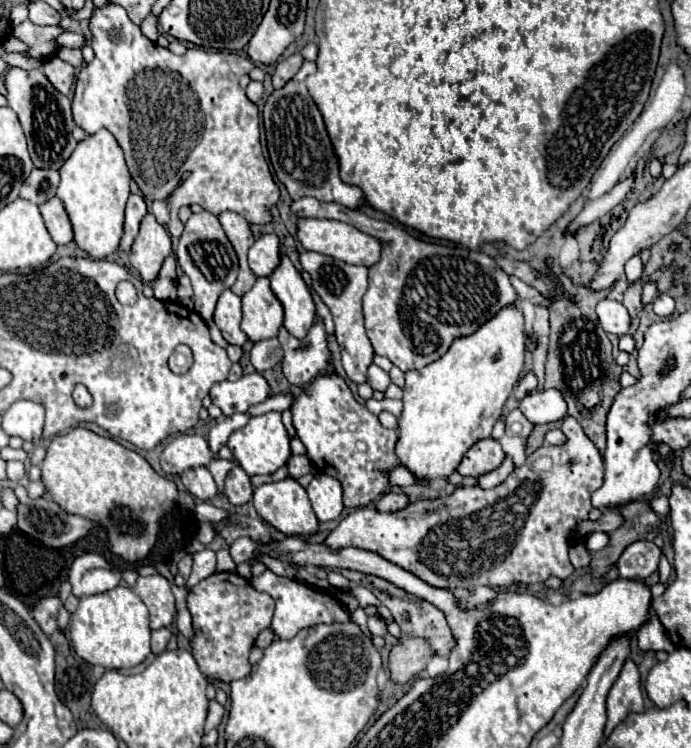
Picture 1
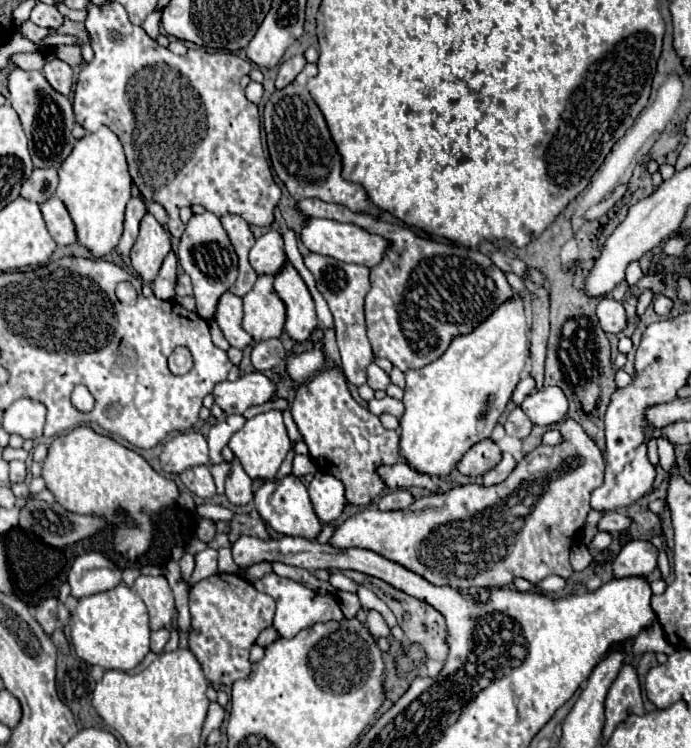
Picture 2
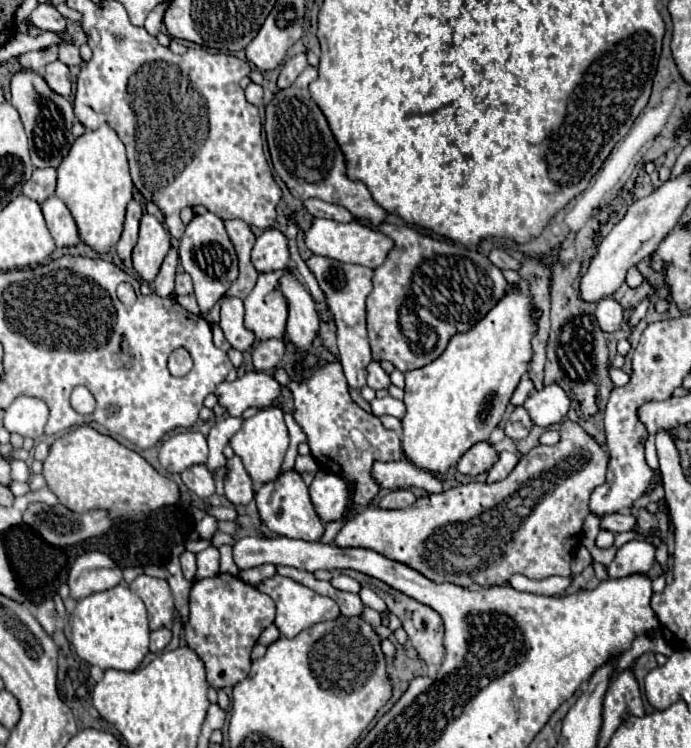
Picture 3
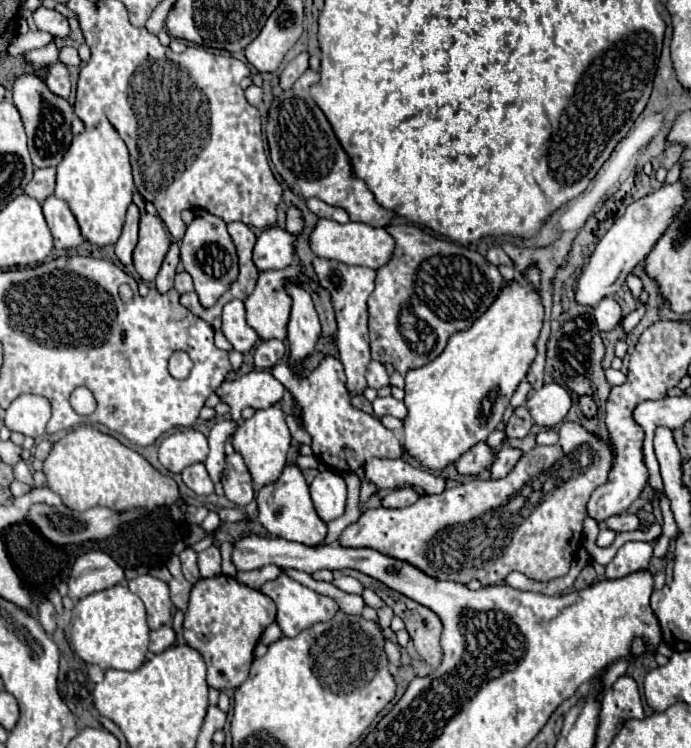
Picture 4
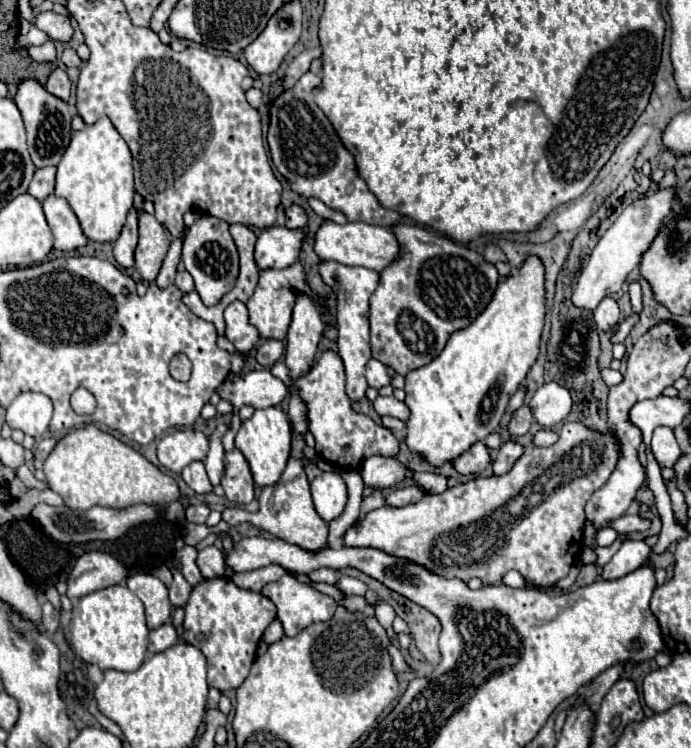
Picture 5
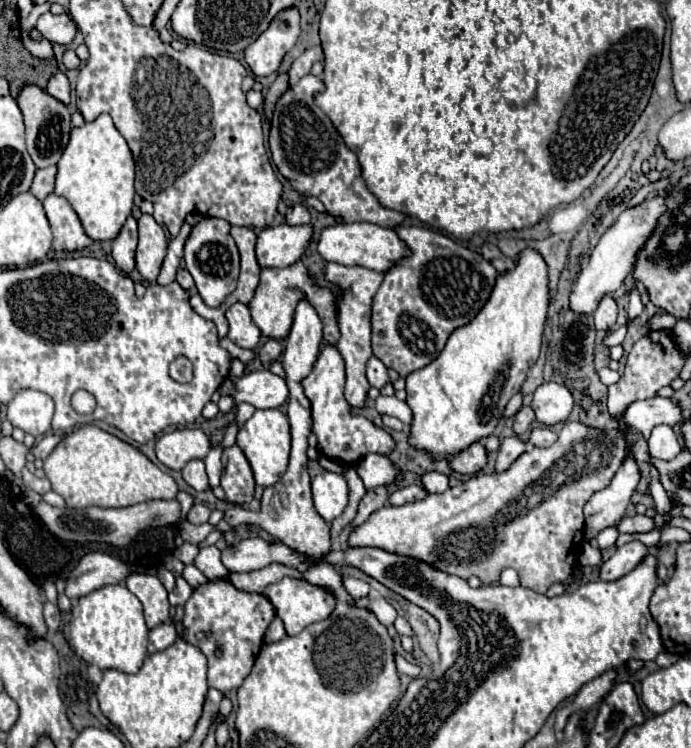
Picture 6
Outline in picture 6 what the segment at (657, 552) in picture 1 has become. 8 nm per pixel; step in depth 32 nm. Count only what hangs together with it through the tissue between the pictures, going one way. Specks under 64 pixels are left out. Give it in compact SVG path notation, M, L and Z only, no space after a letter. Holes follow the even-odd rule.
M638 540L620 546L616 550L616 554L606 564L600 566L600 578L618 580L618 578L626 576L630 570L634 570L644 560L646 554L648 554L648 548Z

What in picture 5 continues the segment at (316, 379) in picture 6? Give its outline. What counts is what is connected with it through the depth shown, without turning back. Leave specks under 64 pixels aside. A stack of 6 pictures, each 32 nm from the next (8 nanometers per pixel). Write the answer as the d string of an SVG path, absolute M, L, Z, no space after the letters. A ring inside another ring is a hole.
M326 350L322 352L322 358L318 364L302 378L298 378L294 384L298 388L300 400L306 404L306 420L308 420L308 432L312 432L316 444L314 450L320 458L334 464L340 470L358 470L360 464L370 456L398 456L400 442L396 436L376 424L366 414L354 412L350 406L350 398L344 392L344 366L338 354Z

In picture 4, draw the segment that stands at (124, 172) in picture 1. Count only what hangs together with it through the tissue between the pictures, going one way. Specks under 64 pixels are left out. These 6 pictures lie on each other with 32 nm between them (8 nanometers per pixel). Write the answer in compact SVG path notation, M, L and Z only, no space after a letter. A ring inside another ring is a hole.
M102 120L94 130L84 130L82 134L78 134L70 150L58 164L56 196L70 206L84 240L98 248L116 244L122 232L126 208L132 202L132 194L134 182L128 150L110 122Z

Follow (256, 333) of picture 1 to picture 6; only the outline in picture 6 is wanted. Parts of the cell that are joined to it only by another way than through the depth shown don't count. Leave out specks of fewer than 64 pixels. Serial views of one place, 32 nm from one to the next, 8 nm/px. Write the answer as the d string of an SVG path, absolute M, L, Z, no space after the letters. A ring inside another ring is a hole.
M298 260L296 264L288 268L264 268L260 272L260 284L256 288L254 298L250 300L250 316L252 322L260 328L262 336L284 340L290 332L290 322L294 320L294 306L298 304L298 298L308 298L308 302L318 310L322 322L324 322L324 340L330 344L338 342L338 322L336 322L336 304L338 300L334 294L326 288L318 288L312 284L310 276L304 270L304 264Z

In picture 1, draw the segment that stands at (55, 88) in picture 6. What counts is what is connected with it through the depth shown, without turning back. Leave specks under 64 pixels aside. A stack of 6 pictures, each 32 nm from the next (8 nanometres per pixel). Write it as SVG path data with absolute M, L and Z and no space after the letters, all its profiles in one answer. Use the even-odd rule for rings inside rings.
M52 58L50 62L44 64L42 70L44 70L46 78L52 82L52 86L56 90L60 90L62 94L68 94L70 92L72 82L74 82L74 68L70 64L66 64L60 58Z

